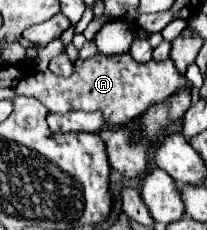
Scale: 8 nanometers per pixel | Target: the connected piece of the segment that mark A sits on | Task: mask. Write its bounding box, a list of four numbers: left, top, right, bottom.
[18,53,190,125]

